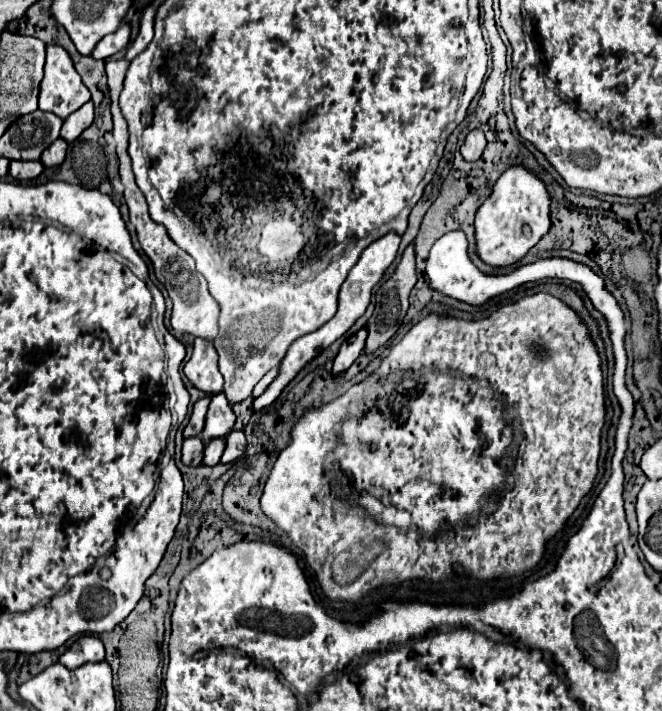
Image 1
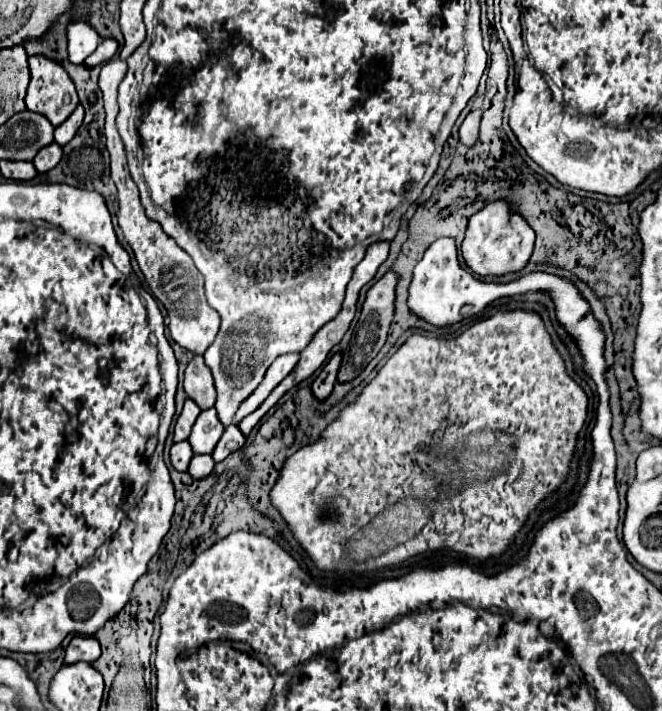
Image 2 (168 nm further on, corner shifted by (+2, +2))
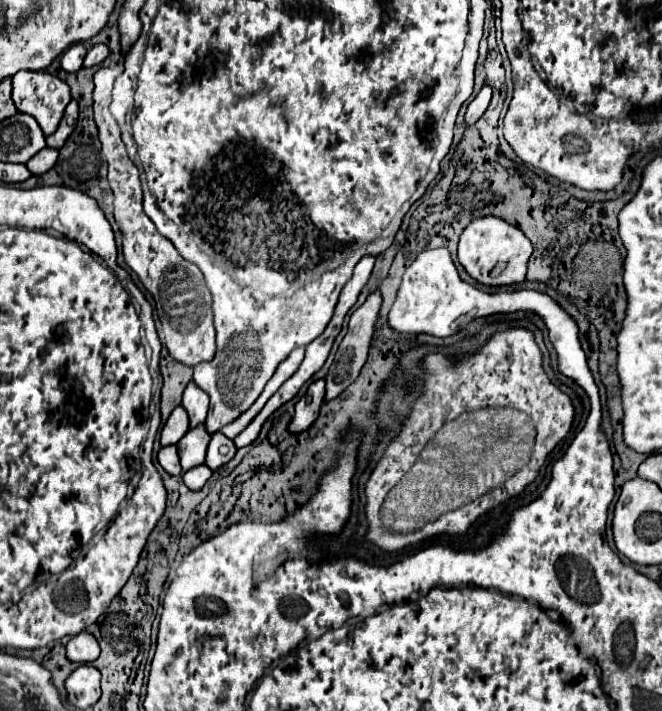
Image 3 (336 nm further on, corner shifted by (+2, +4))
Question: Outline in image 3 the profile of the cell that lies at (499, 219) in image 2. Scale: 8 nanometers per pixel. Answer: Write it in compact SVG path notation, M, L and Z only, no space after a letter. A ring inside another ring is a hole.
M492 216L472 220L458 242L458 262L480 284L486 286L510 286L520 284L526 278L526 264L532 254L532 244L522 230Z

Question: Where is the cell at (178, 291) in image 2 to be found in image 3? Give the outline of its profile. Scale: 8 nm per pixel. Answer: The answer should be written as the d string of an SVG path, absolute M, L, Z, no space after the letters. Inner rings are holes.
M124 64L102 66L94 74L94 122L98 128L98 140L102 144L102 158L108 162L108 184L114 192L114 220L122 232L124 262L136 272L144 288L156 302L156 314L162 324L162 344L168 356L184 366L194 368L200 362L210 362L216 354L214 324L212 324L212 294L204 282L202 272L184 260L174 244L160 236L154 222L144 214L142 188L136 166L130 162L126 148L120 140L120 128L112 118L108 106L112 100L114 80L124 72Z

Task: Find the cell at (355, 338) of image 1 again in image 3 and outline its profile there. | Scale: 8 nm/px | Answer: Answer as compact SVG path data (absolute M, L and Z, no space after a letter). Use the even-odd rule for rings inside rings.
M316 380L308 388L306 396L296 404L296 412L294 412L294 418L290 420L288 430L290 432L304 432L306 428L310 428L312 422L318 418L318 410L320 410L322 400L324 400L324 380Z

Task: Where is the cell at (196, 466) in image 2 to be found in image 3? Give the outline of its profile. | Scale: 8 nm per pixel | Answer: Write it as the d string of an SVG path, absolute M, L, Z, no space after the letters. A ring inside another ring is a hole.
M202 464L202 466L192 468L190 472L186 472L186 474L182 476L182 480L184 480L184 484L186 484L192 492L196 492L196 490L200 490L200 488L208 482L210 476L212 476L212 472Z

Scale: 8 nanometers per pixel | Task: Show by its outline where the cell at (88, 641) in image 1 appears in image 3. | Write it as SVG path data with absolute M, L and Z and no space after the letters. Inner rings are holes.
M80 632L76 636L70 638L70 642L66 644L66 656L70 662L76 664L88 664L94 662L100 654L100 646L96 642L96 638L88 632Z

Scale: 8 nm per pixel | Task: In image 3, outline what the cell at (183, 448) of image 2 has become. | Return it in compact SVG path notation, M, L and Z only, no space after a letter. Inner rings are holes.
M176 446L160 448L160 452L158 452L158 462L160 462L160 466L162 466L170 476L180 476L178 448L176 448Z

